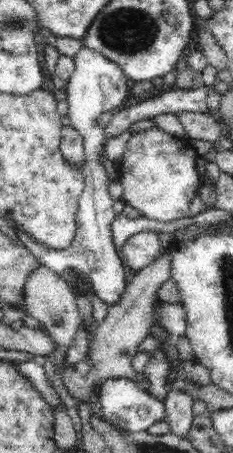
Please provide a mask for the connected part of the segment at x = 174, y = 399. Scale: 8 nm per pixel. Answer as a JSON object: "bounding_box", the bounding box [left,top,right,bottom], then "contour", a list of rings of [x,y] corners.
{"bounding_box":[163,391,197,437],"contour":[[[169,391],[167,397],[163,399],[165,403],[165,411],[167,411],[167,423],[171,427],[171,433],[175,433],[177,437],[187,437],[187,433],[191,431],[193,423],[195,423],[195,415],[193,415],[193,403],[197,399],[193,399],[191,393],[187,391]]]}

